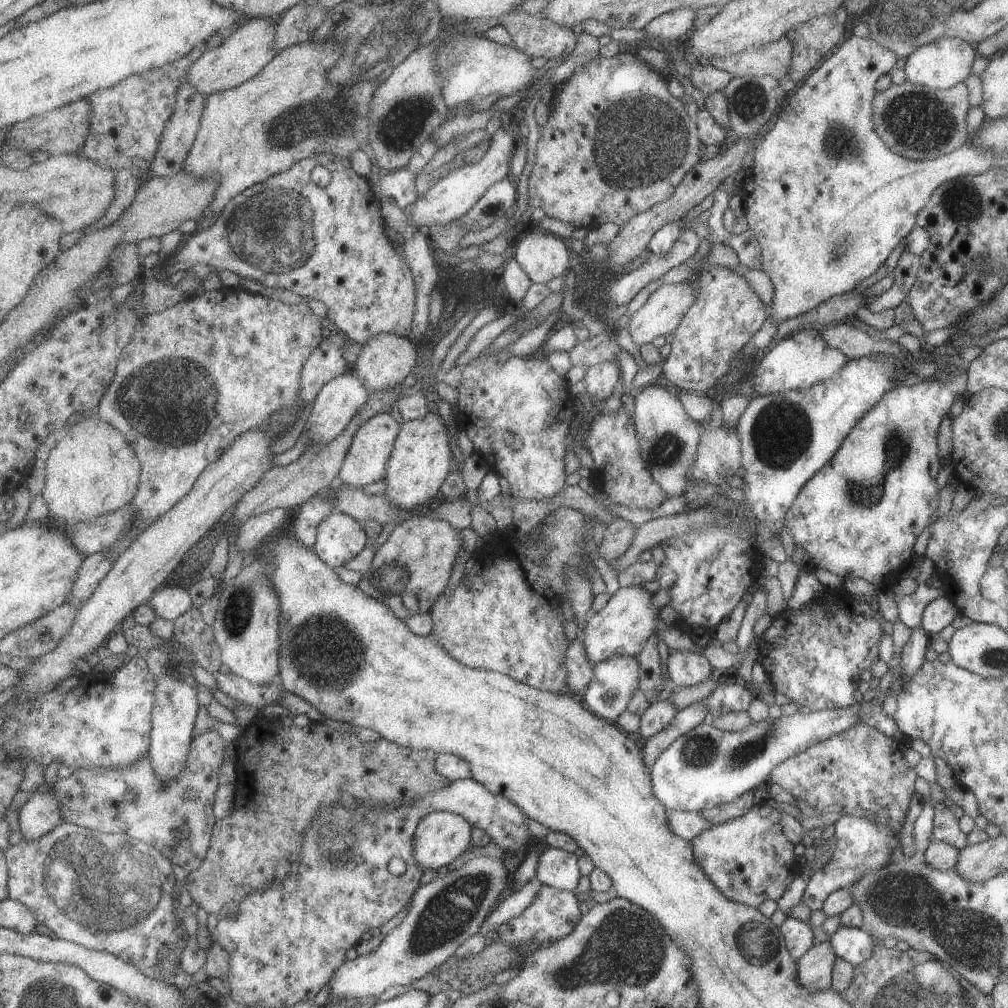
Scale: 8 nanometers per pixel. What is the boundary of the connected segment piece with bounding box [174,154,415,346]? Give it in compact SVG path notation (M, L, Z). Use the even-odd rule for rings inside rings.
M315 155L308 159L297 161L288 171L270 176L263 182L254 184L235 195L229 204L223 209L223 212L217 217L217 222L208 229L198 229L192 235L186 236L184 243L174 252L174 262L188 262L191 265L205 264L214 268L226 268L237 274L239 278L248 278L259 281L266 287L287 289L298 294L303 300L319 300L323 302L326 308L326 322L333 322L338 330L347 335L349 341L364 345L366 341L380 335L381 333L389 333L398 337L408 338L410 335L412 316L415 314L415 287L412 274L404 258L393 249L392 242L383 232L384 220L380 213L380 200L375 193L369 189L368 180L357 174L351 169L349 159L336 157L333 155ZM321 165L331 173L330 183L325 188L320 188L309 179L309 172L314 166Z

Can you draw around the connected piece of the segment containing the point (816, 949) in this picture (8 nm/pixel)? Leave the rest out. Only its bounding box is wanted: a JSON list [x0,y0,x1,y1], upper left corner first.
[796,940,837,992]

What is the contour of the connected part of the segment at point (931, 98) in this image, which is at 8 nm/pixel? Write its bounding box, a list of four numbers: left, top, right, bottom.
[871,80,970,161]

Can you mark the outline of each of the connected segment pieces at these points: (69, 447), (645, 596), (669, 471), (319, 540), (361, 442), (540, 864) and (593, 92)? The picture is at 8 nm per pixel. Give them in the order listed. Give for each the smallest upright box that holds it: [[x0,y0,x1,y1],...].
[[42,416,142,523],[581,587,657,666],[633,380,701,498],[313,511,369,567],[337,412,400,488],[535,846,580,893],[527,53,700,230]]

